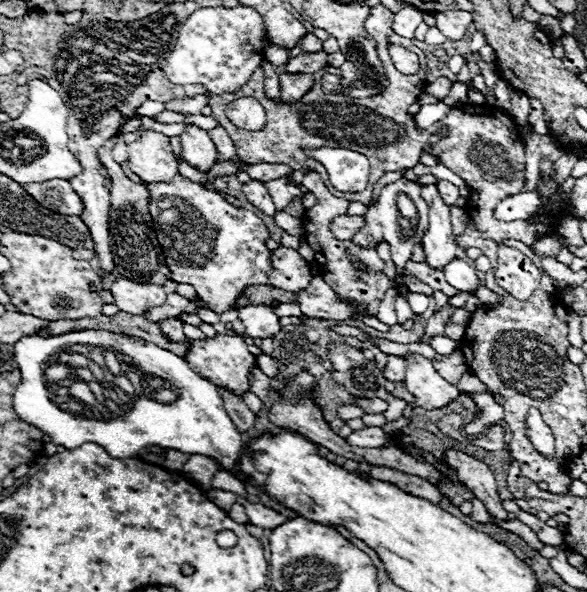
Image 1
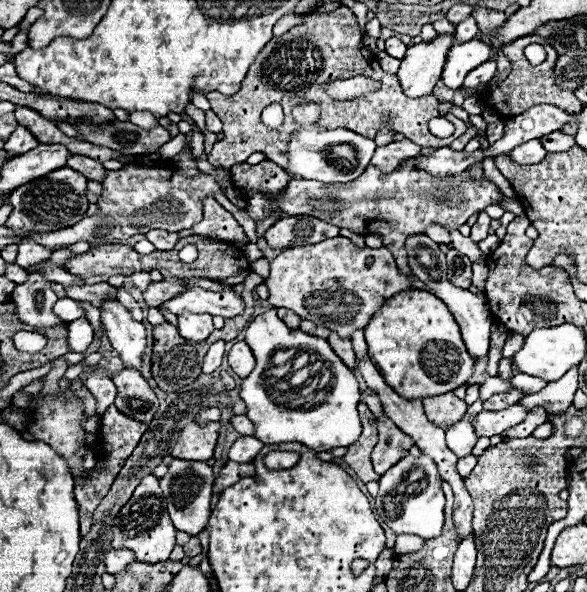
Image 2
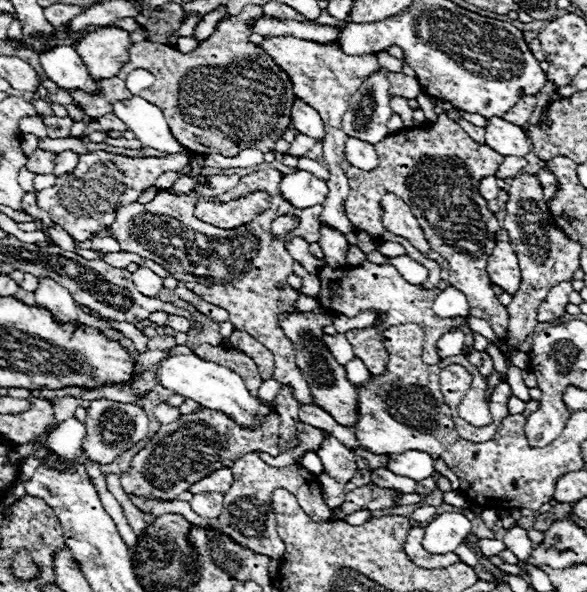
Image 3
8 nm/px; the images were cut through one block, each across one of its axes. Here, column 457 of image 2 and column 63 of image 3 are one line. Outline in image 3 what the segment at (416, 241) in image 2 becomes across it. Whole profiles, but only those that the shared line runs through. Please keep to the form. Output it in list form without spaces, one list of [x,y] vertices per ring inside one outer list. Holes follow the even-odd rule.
[[[38,278],[38,288],[36,288],[34,294],[36,294],[36,306],[50,310],[60,322],[76,320],[76,322],[82,322],[82,324],[96,326],[96,318],[82,312],[82,306],[56,280]]]

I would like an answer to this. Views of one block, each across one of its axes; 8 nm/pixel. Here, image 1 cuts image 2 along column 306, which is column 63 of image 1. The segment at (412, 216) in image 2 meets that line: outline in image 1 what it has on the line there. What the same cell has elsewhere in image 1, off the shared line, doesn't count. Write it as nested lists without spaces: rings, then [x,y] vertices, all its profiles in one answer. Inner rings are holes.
[[[46,180],[46,182],[32,182],[22,186],[38,204],[44,208],[64,214],[64,216],[80,216],[84,212],[80,196],[74,192],[68,180]]]

